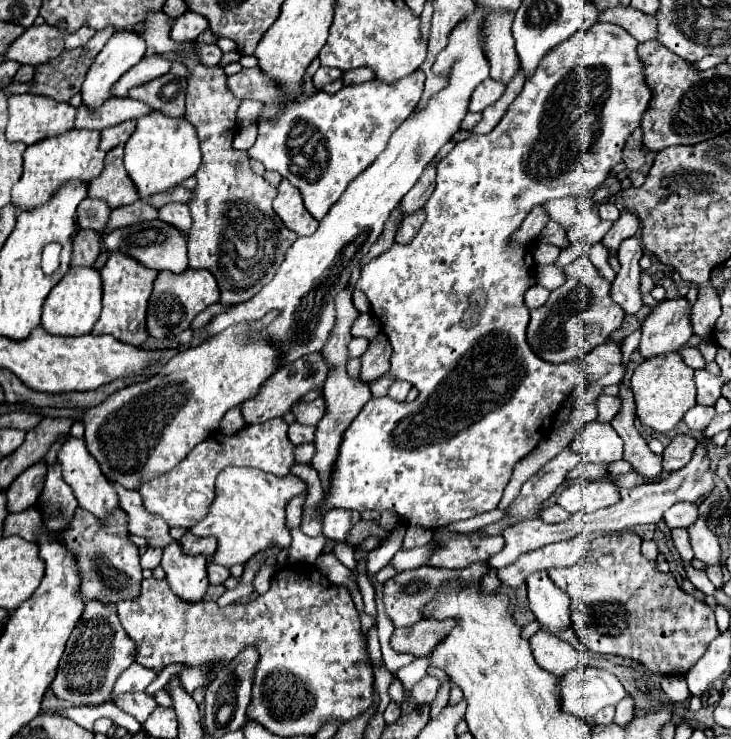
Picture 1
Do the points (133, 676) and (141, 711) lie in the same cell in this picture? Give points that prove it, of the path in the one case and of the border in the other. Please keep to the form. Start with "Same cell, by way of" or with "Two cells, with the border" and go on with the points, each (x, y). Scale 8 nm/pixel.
Two cells, with the border (113, 696), (116, 696), (117, 694), (123, 692), (145, 691)

